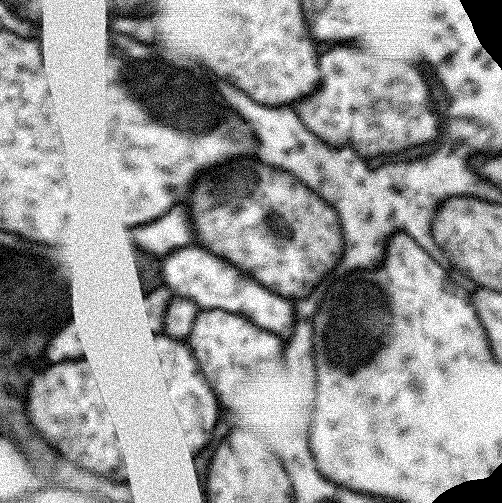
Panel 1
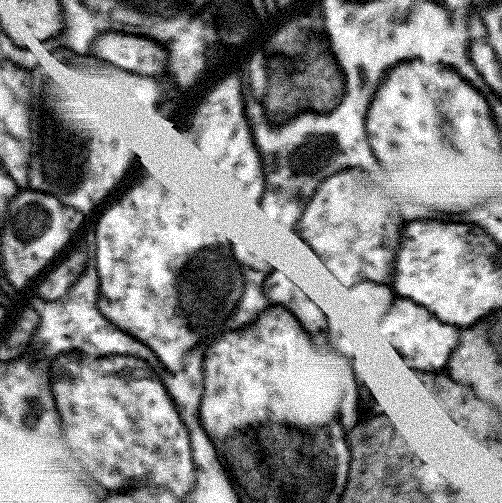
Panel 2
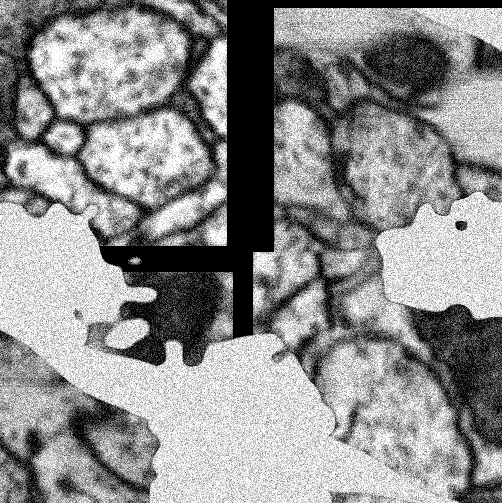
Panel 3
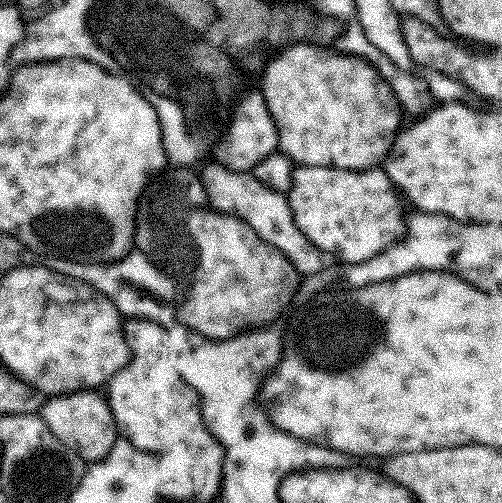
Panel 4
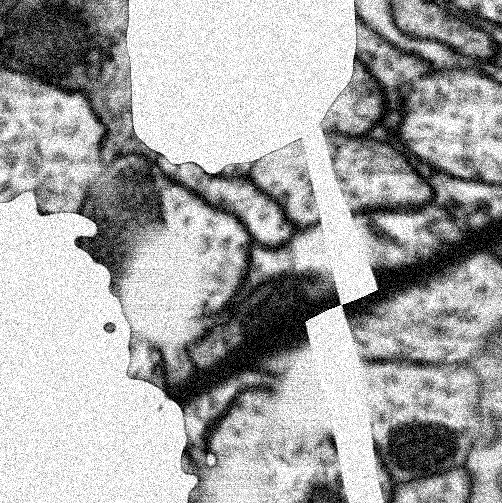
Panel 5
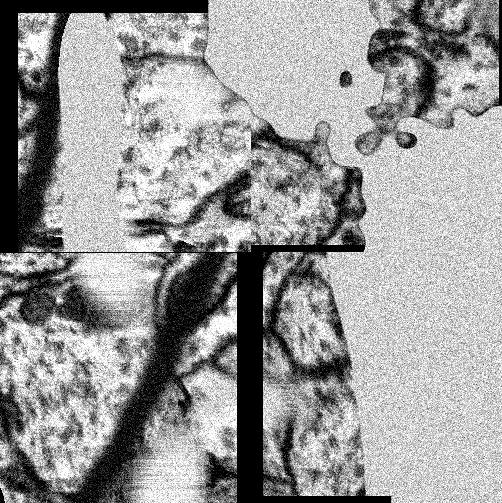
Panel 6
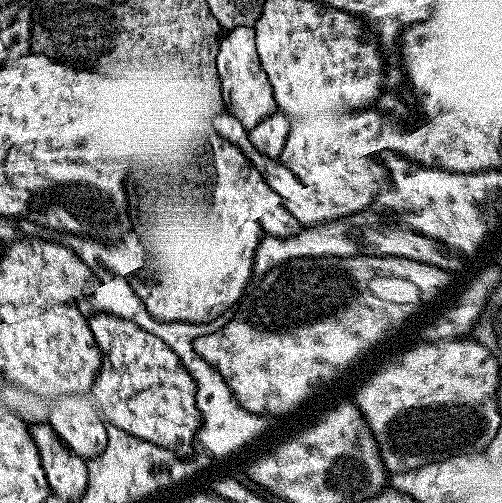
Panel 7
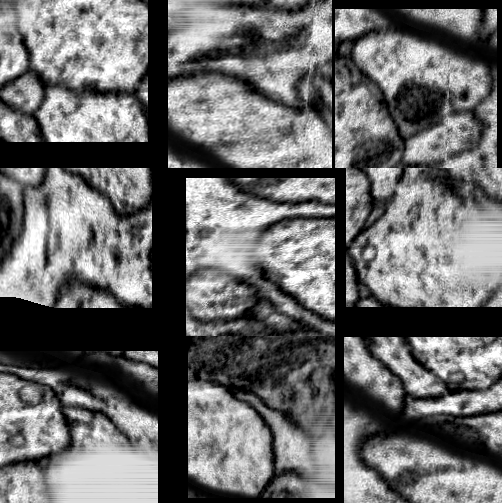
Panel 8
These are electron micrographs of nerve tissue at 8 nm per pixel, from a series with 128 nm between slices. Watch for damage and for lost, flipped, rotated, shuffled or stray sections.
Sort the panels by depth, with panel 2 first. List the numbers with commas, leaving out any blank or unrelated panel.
2, 7, 5, 6, 8, 4, 3, 1

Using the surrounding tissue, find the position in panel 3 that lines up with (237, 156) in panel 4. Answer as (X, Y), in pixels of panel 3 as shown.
(7, 124)

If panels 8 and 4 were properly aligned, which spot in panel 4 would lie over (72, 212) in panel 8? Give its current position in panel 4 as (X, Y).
(126, 463)

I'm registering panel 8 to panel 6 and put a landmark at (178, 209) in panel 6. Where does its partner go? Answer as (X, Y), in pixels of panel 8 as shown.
(196, 96)

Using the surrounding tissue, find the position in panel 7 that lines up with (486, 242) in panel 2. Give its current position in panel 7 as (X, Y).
(327, 18)

